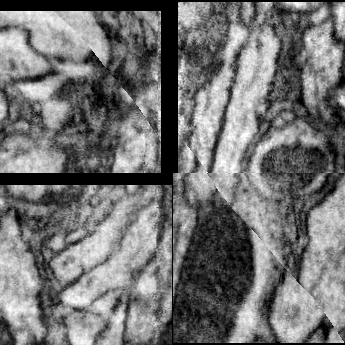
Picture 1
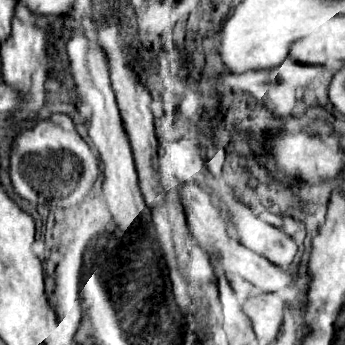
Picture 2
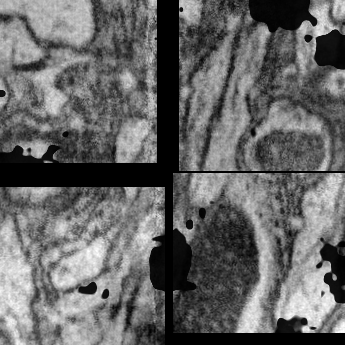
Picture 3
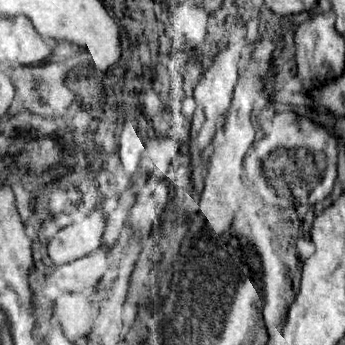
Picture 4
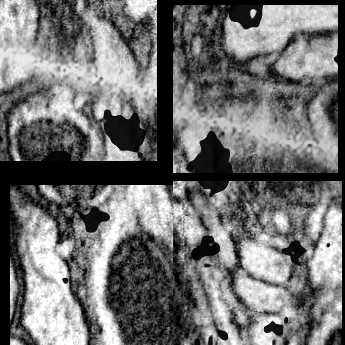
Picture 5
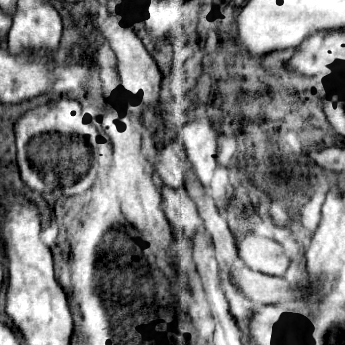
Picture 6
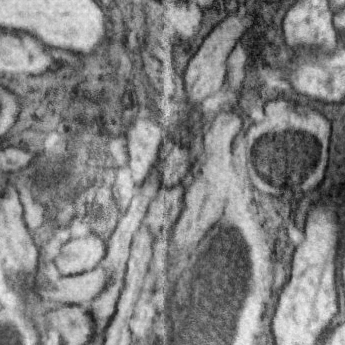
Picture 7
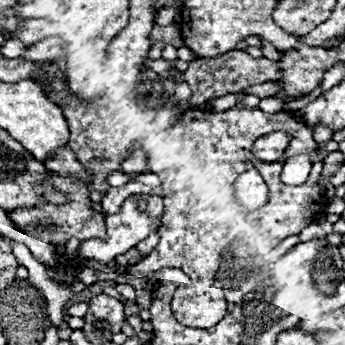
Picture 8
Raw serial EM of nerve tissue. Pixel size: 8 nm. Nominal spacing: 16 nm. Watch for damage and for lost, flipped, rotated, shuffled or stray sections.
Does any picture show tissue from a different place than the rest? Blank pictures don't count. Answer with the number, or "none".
8

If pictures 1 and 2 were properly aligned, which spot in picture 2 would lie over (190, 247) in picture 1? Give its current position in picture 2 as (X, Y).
(158, 245)

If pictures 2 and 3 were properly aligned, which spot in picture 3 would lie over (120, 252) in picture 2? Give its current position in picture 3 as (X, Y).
(233, 252)

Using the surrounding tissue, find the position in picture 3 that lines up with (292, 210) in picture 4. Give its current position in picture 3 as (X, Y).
(281, 184)

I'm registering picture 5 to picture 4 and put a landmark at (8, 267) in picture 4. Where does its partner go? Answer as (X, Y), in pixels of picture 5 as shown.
(329, 289)

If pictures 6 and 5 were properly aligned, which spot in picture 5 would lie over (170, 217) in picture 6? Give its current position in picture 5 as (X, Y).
(173, 226)

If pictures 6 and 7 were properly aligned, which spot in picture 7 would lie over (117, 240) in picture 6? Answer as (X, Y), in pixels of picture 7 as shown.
(227, 240)

